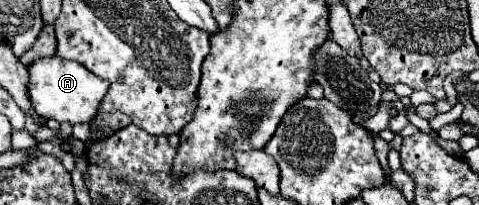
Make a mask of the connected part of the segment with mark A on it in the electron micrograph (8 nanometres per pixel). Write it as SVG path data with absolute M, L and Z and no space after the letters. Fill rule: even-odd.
M61 57L39 59L29 67L29 95L39 117L55 119L59 123L91 123L99 111L99 103L109 89L109 81L93 75L81 63L73 63Z

